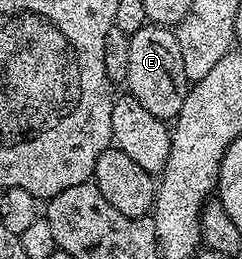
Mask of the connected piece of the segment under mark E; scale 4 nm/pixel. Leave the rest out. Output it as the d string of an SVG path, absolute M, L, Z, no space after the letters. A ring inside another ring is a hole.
M146 24L140 31L129 34L128 75L125 84L130 85L129 96L140 99L140 104L161 121L169 122L178 116L188 82L184 75L184 62L180 60L180 43L173 28L164 25Z

